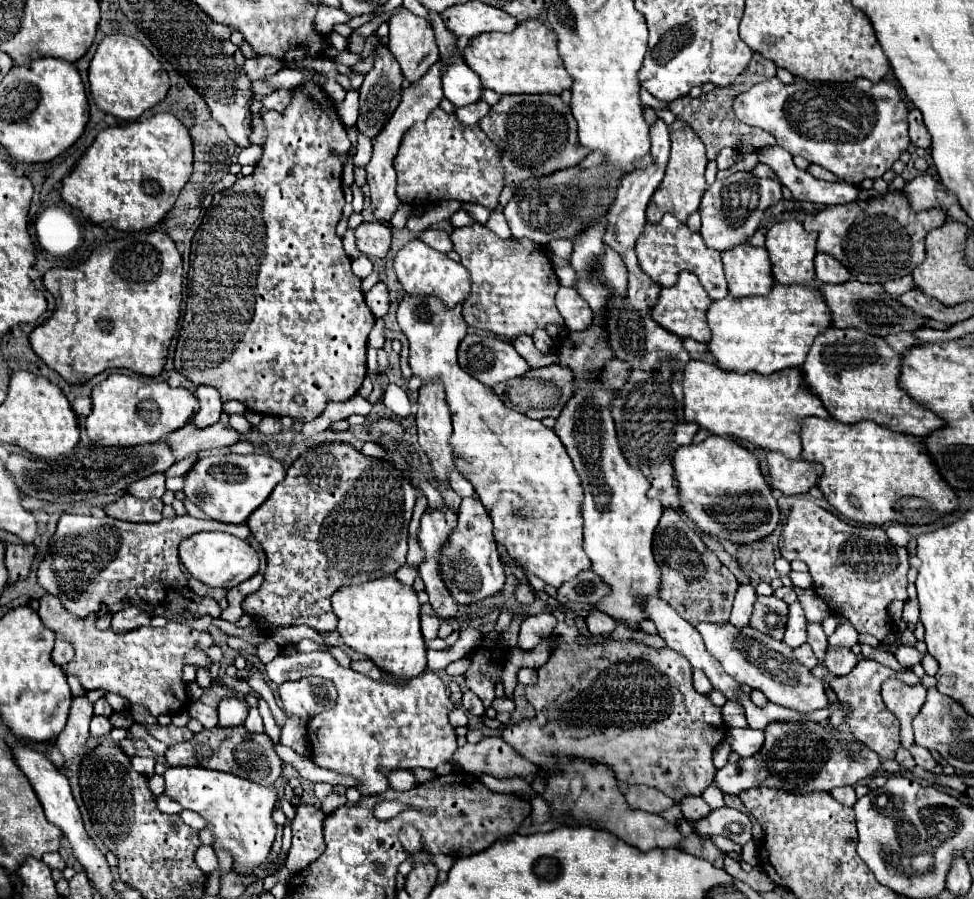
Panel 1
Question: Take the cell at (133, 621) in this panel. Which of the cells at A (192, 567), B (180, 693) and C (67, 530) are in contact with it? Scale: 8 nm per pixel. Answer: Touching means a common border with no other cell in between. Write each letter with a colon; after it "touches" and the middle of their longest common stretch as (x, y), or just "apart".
A: apart
B: touches (128, 630)
C: touches (135, 606)

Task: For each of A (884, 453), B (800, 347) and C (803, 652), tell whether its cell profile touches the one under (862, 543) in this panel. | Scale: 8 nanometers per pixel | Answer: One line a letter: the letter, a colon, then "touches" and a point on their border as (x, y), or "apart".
A: touches (858, 524)
B: apart
C: apart

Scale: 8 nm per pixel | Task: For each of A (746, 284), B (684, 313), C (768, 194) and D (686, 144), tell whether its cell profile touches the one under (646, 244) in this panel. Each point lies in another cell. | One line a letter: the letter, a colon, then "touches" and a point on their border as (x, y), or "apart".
A: touches (724, 272)
B: touches (698, 279)
C: touches (708, 244)
D: touches (663, 215)

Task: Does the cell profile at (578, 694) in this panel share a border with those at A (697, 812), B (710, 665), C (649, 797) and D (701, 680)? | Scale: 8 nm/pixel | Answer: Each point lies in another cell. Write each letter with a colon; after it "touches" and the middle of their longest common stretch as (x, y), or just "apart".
A: touches (689, 795)
B: touches (681, 654)
C: touches (643, 784)
D: touches (695, 687)

